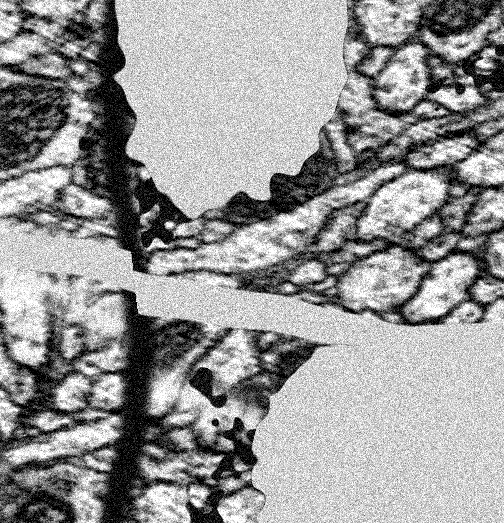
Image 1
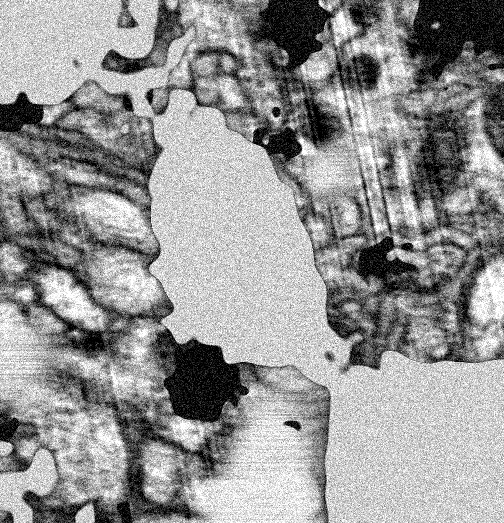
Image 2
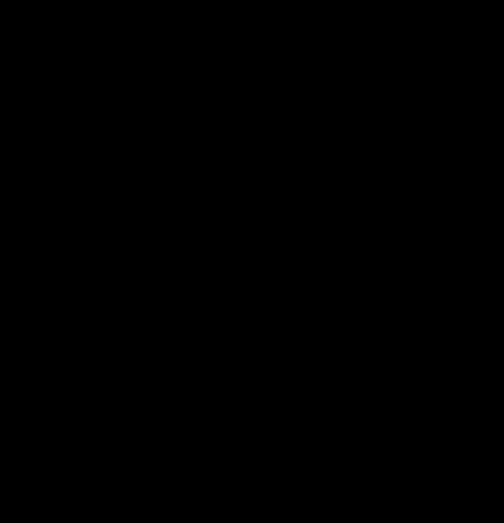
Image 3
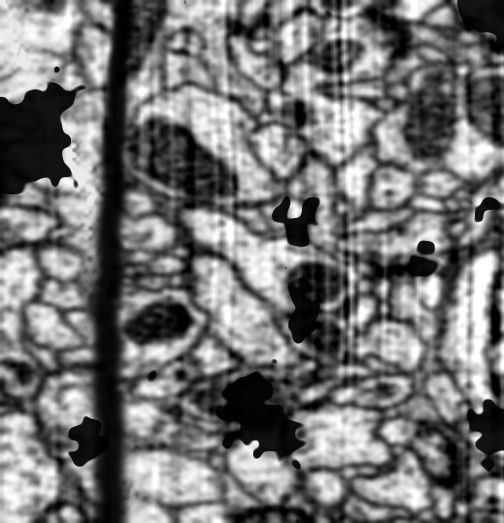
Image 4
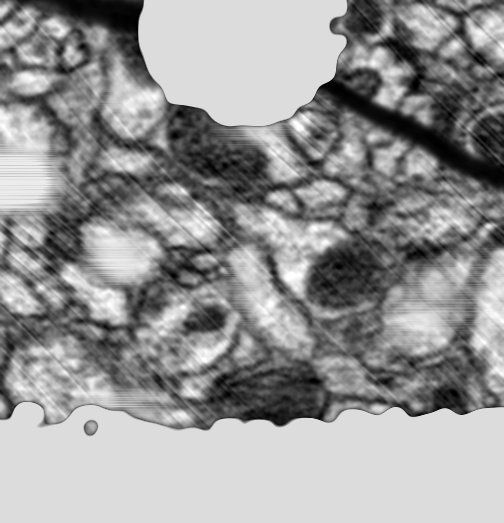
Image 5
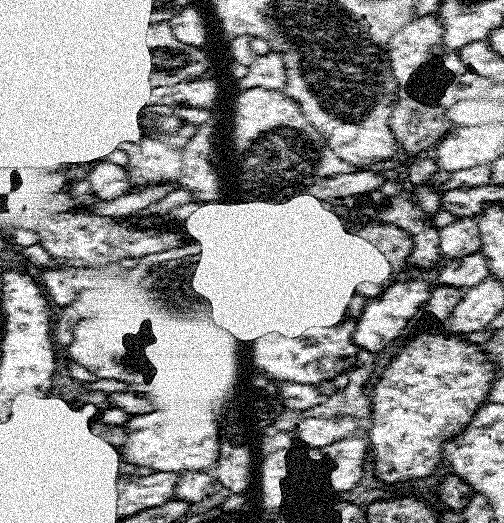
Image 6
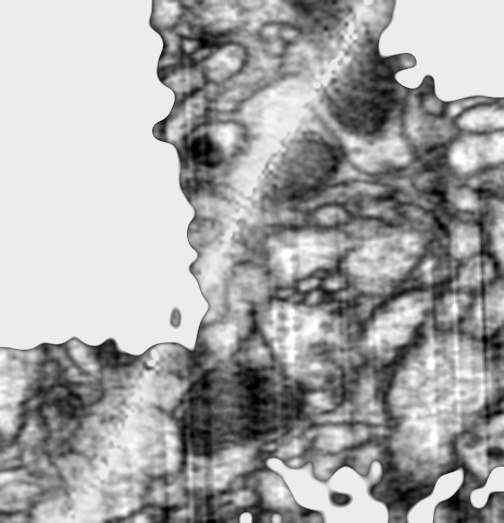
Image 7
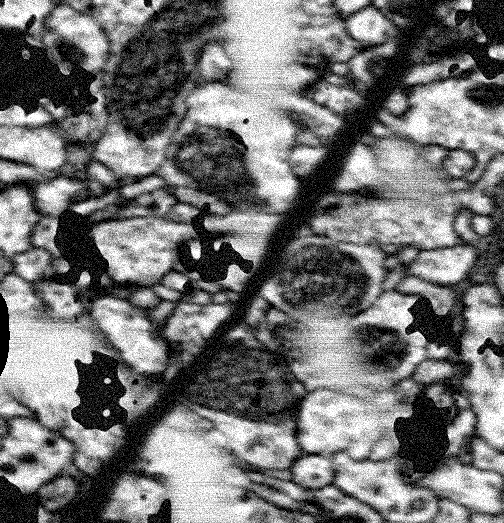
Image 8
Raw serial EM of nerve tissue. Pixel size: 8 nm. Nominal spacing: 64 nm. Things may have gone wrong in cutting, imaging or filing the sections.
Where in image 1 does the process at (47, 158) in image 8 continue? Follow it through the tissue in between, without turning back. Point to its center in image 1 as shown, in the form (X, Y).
(499, 159)

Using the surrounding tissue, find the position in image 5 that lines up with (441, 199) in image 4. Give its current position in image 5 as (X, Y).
(468, 184)

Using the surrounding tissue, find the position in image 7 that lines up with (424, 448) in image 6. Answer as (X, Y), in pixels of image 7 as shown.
(442, 455)

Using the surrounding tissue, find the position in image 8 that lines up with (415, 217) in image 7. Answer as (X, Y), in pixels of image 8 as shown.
(98, 218)

